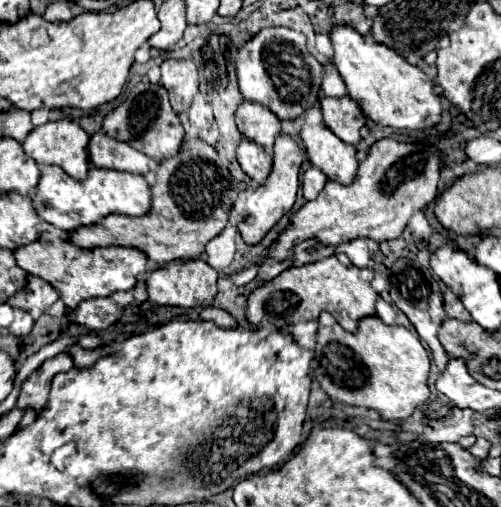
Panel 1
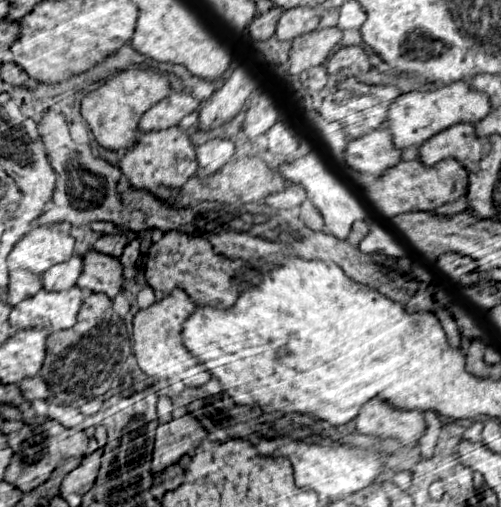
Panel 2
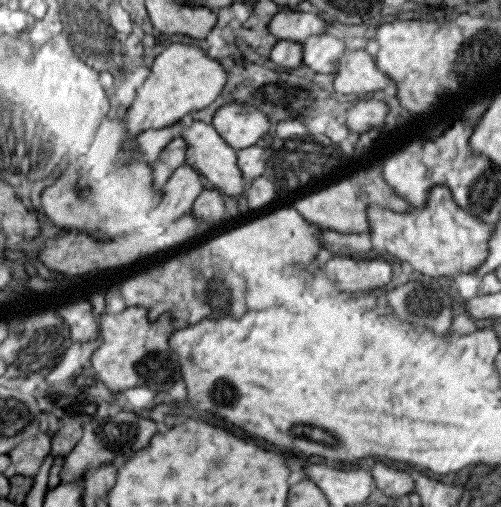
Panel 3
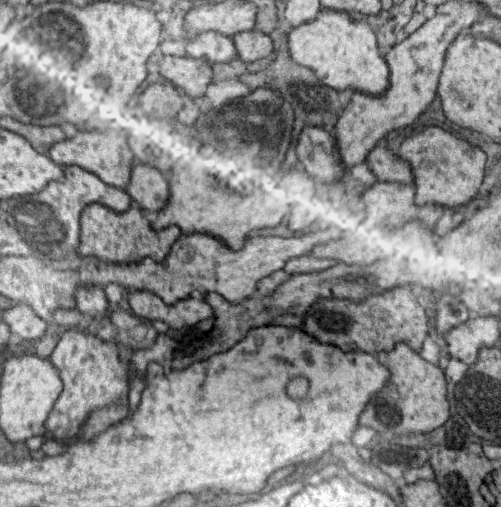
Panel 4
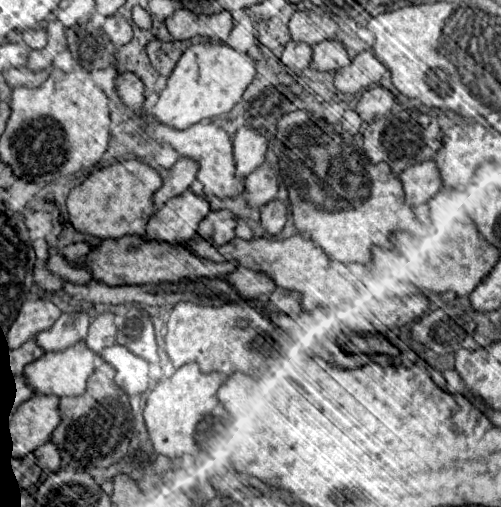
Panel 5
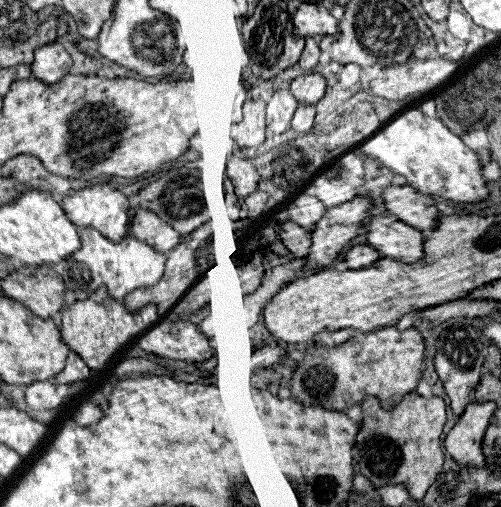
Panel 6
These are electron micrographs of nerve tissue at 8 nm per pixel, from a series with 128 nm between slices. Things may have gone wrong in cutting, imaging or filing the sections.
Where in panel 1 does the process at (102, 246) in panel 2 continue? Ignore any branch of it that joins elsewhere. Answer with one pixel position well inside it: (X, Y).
(454, 308)

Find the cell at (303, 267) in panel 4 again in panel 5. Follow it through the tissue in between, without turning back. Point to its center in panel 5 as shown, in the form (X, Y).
(250, 286)

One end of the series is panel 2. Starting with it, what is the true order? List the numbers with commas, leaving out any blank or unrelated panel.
2, 4, 5, 3, 6, 1

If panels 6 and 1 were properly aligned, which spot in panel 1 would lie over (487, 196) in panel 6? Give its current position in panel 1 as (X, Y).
(421, 106)

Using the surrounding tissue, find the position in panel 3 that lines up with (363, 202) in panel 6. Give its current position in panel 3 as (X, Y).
(210, 144)

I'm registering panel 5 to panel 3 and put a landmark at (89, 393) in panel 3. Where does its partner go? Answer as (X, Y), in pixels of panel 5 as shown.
(156, 472)

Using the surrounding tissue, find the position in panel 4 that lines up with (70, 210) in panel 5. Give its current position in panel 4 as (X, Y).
(484, 177)

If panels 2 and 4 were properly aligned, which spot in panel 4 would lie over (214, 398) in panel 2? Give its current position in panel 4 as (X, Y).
(373, 445)

